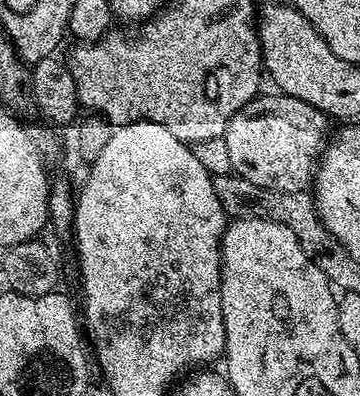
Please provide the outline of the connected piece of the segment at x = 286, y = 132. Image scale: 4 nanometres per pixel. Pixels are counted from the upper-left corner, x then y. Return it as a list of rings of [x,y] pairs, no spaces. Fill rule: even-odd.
[[[280,92],[260,93],[246,103],[241,110],[231,116],[224,132],[224,140],[230,154],[232,171],[255,186],[278,192],[304,191],[314,179],[318,160],[329,139],[331,129],[330,117],[317,110],[307,102]]]

